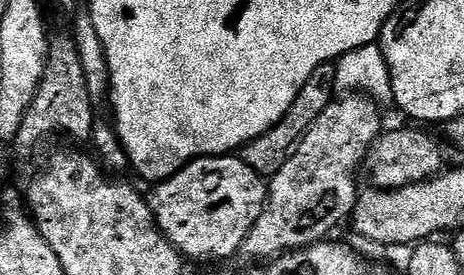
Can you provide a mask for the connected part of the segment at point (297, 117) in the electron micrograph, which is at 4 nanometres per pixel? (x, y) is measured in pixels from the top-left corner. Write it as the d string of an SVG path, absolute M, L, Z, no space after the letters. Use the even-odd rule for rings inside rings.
M336 62L319 65L319 69L315 69L315 73L311 73L311 77L307 77L307 85L303 85L299 97L293 103L293 108L274 127L267 129L267 133L246 143L241 148L239 157L248 167L255 169L255 173L259 176L271 177L275 173L279 173L279 169L283 169L283 165L287 165L289 158L297 154L297 148L300 147L303 137L311 129L315 113L329 106L337 94Z

